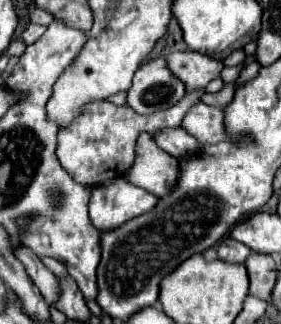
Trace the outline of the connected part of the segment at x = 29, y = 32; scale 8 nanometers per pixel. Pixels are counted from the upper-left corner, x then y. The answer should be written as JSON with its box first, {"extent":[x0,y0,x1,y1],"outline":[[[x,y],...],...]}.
{"extent":[20,24,44,44],"outline":[[[28,24],[26,28],[24,28],[24,32],[20,34],[20,40],[24,42],[24,44],[34,44],[40,36],[42,36],[42,32],[44,32],[44,26],[36,26],[36,24]]]}

